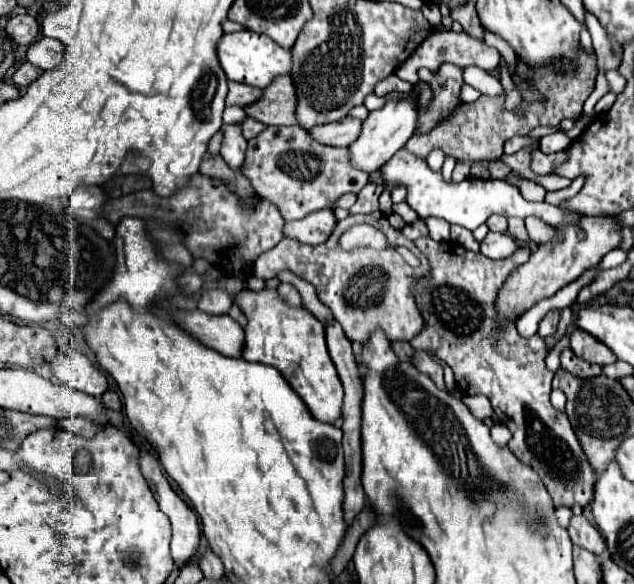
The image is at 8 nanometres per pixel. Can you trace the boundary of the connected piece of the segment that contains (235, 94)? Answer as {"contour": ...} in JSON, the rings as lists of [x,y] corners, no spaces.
{"contour":[[[229,81],[227,85],[229,85],[227,105],[245,107],[245,105],[251,105],[255,99],[261,97],[261,89],[255,89],[255,87],[249,87],[243,83],[233,83],[233,81]]]}

